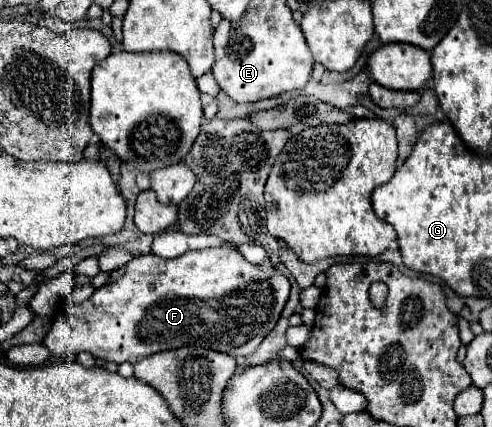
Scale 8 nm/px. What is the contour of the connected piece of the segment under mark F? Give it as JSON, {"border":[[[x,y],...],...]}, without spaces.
{"border":[[[223,245],[223,247],[211,247],[211,249],[201,249],[201,251],[189,251],[177,259],[163,259],[163,257],[157,257],[153,253],[149,255],[139,255],[139,257],[133,257],[127,265],[111,271],[109,275],[109,281],[95,289],[95,293],[83,301],[83,303],[71,303],[51,325],[51,329],[47,331],[45,339],[43,339],[43,345],[51,351],[51,355],[59,357],[59,355],[77,355],[81,351],[87,351],[91,353],[93,357],[101,357],[105,361],[115,361],[115,363],[123,363],[123,361],[129,361],[129,363],[137,363],[141,357],[147,357],[151,353],[157,353],[157,351],[165,351],[165,349],[175,349],[175,347],[185,347],[185,345],[201,345],[201,347],[209,347],[213,351],[221,351],[221,353],[229,353],[233,357],[247,357],[251,355],[259,343],[265,339],[265,335],[275,327],[287,299],[289,299],[289,279],[285,275],[281,275],[271,263],[261,263],[261,265],[253,265],[249,261],[245,261],[245,257],[237,251],[237,249],[229,249],[229,245]]]}

